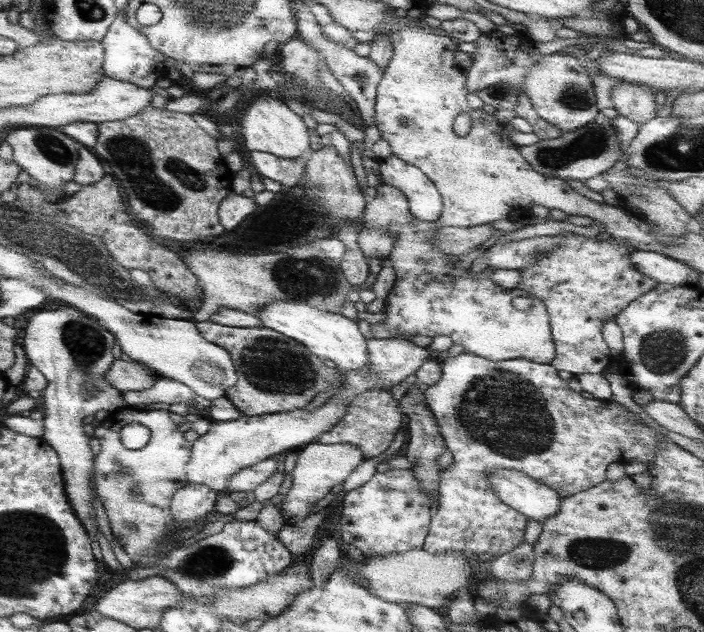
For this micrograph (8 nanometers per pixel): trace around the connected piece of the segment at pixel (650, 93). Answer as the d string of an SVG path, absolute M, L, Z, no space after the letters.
M618 82L612 89L612 102L620 116L642 126L656 118L655 91L644 85Z

